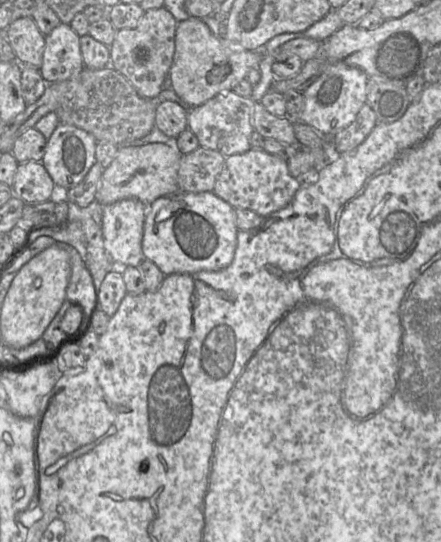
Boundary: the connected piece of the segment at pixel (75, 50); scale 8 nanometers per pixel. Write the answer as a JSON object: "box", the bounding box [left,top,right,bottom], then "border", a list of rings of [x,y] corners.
{"box":[40,23,85,84],"border":[[[60,23],[45,36],[40,74],[47,84],[72,78],[85,68],[80,37],[69,24]]]}

